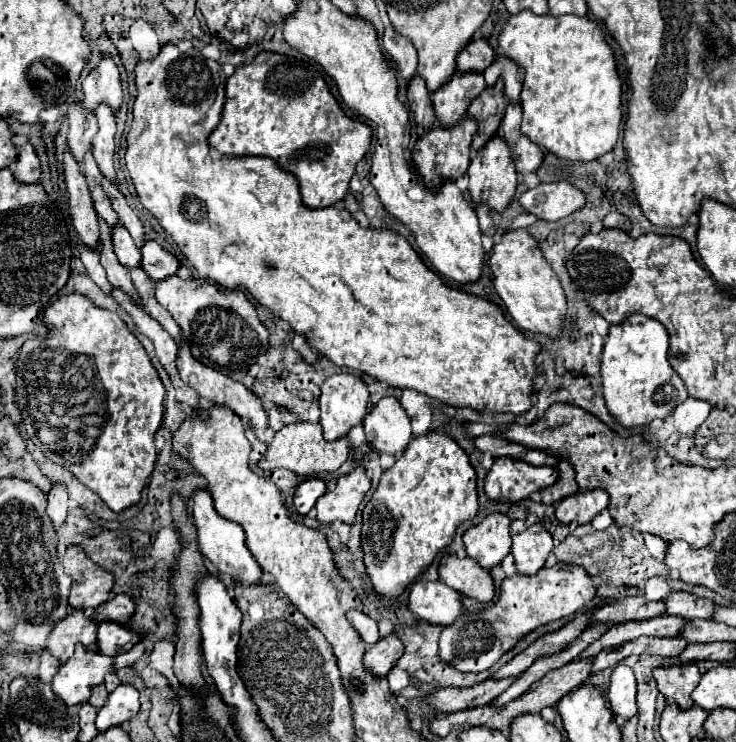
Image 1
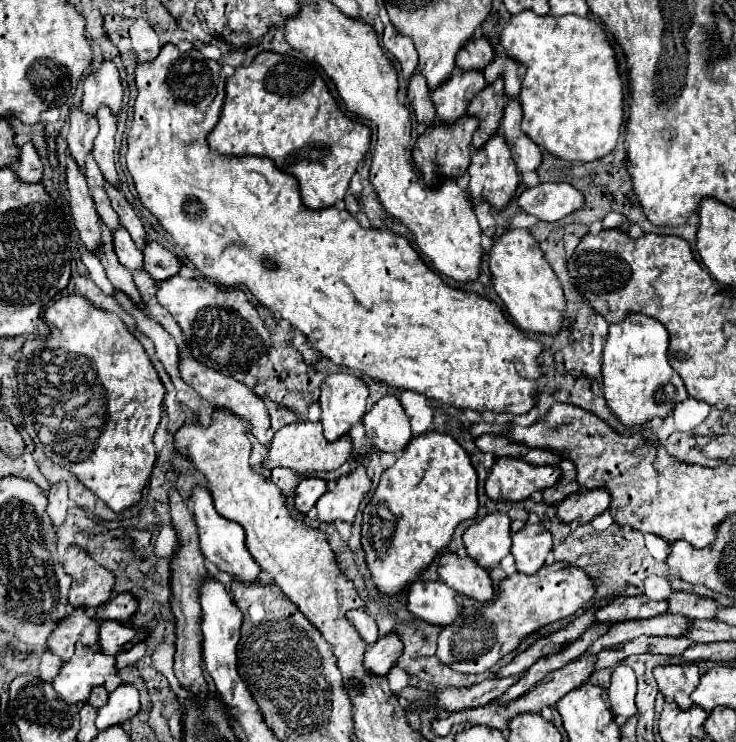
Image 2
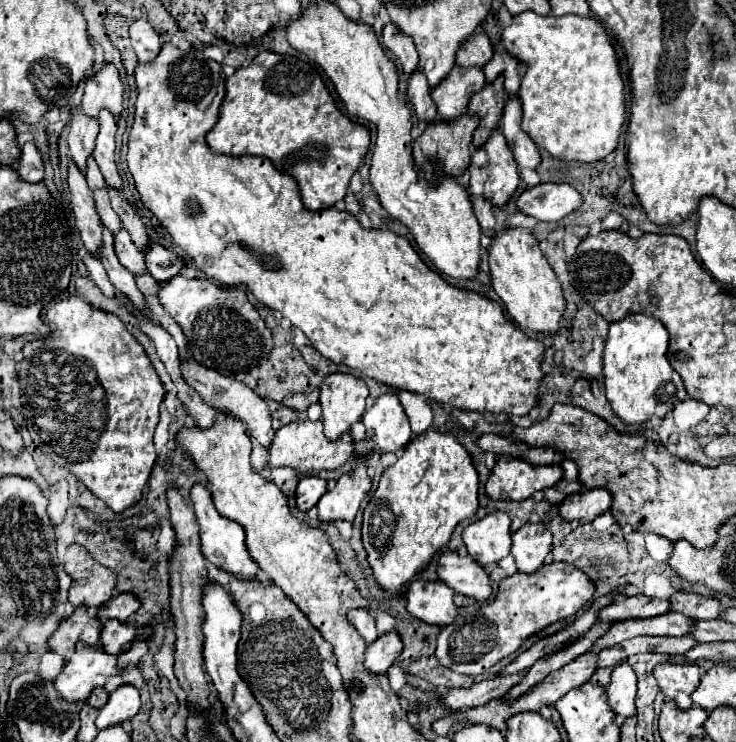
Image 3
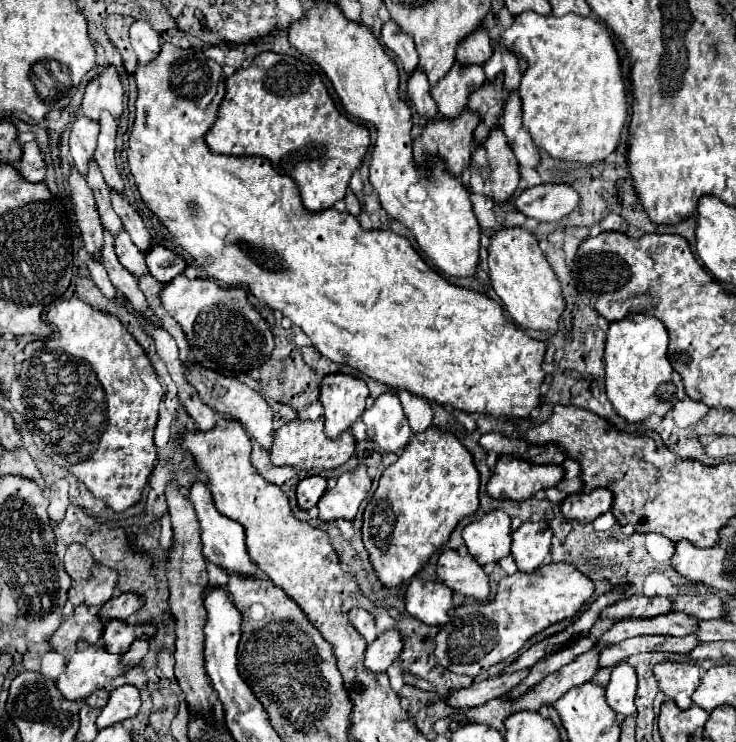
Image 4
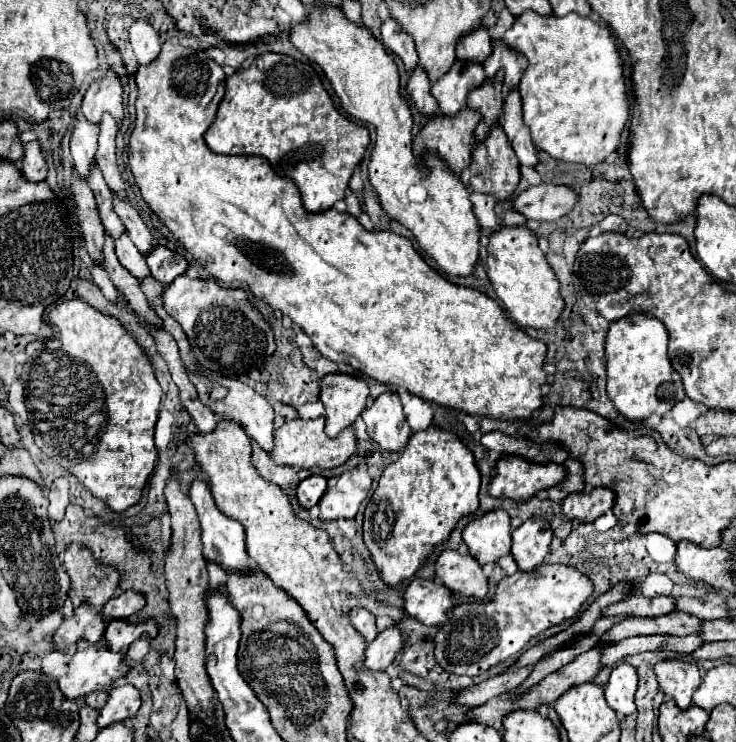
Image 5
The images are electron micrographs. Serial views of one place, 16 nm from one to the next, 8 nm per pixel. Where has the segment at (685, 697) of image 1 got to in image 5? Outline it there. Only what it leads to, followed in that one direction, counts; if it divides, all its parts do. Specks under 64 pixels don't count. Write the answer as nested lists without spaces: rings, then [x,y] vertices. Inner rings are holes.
[[[662,660],[654,668],[660,690],[670,696],[680,708],[692,704],[692,694],[700,686],[700,668],[694,662]]]

